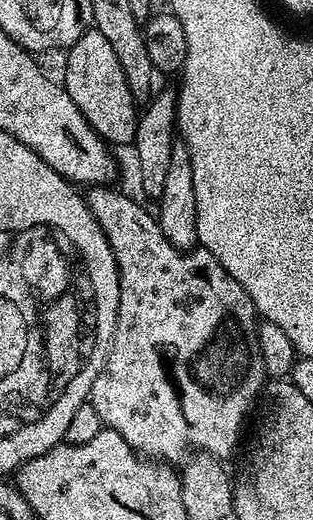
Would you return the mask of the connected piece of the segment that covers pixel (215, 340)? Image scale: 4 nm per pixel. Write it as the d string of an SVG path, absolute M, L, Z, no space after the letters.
M112 185L88 187L85 194L85 202L91 208L99 228L107 236L107 244L111 244L111 252L115 256L115 264L119 272L119 308L117 309L117 319L115 320L115 332L109 345L109 355L99 372L95 376L95 384L91 384L91 392L87 401L99 412L99 420L102 427L119 432L123 440L131 449L150 460L164 460L169 464L181 464L186 461L187 456L194 452L204 452L213 454L222 460L237 446L237 441L241 438L241 429L245 426L245 417L249 414L249 409L253 406L253 401L262 397L267 385L267 375L263 368L263 356L259 352L259 336L257 335L257 324L259 315L253 306L253 301L247 296L247 292L233 277L211 256L211 252L194 248L191 250L176 250L163 236L159 228L156 217L149 214L133 198L128 198L125 194L113 190Z

